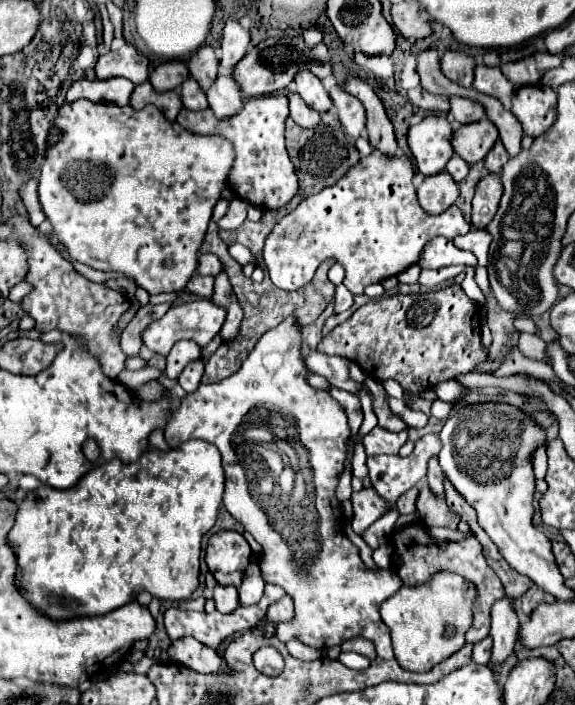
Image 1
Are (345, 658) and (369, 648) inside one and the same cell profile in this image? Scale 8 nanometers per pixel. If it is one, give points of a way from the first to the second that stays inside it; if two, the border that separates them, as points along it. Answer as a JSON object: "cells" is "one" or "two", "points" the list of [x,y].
{"cells":"two","points":[[342,652],[352,651],[355,653],[360,653],[361,655],[367,657],[367,659],[371,660]]}

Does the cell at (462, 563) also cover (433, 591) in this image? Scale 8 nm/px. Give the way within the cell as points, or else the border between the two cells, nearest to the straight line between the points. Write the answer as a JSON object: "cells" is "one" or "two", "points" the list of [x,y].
{"cells":"two","points":[[407,584],[410,586],[422,585],[428,582],[431,575],[434,575],[436,572],[450,571],[462,575],[476,589]]}

